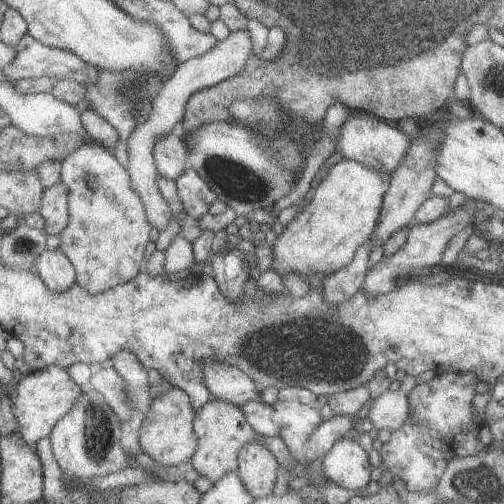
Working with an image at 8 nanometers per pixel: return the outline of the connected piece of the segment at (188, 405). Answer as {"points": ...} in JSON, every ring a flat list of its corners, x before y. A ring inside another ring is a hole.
{"points":[[178,387,167,390,148,407,139,427,139,454,148,454,154,462,165,467,185,463,197,447,197,438,193,431,194,419,195,410,190,397]]}

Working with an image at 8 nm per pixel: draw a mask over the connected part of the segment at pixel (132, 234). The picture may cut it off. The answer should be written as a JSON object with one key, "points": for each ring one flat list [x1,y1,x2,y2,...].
{"points":[[85,138,81,145,61,162,61,181,68,191,69,221,59,234,59,249,74,265,77,283,95,295,133,279,142,270,144,250,150,242,149,232,152,232,152,227,142,199,129,185,128,171,118,163,113,151,90,138]]}

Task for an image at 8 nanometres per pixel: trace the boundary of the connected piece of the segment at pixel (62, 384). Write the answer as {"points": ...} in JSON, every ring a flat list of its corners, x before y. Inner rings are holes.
{"points":[[50,365,40,370,34,370,24,375,16,390,9,395,11,411,19,424,22,440,31,447,41,438,48,437,55,422,58,422,75,404,84,387,78,386,65,368]]}

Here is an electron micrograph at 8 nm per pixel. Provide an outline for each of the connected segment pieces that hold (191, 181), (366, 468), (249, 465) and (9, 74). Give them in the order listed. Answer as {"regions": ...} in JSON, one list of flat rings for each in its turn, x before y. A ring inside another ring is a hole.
{"regions":[[[186,169,174,181,180,202,188,215,199,219,208,213,208,209,216,200,217,194,194,169]],[[346,436,325,454,320,474,342,488,358,492,368,486,372,469,366,451]],[[246,443,239,450,237,473,254,499,272,494,279,468,274,455,260,443]],[[28,33,20,39,15,49,16,54,13,56,13,59,9,63,6,63,4,68,1,68,8,81,53,76,58,79,70,79,83,85,86,84,87,64,78,55,43,45,41,42,34,40]]]}

